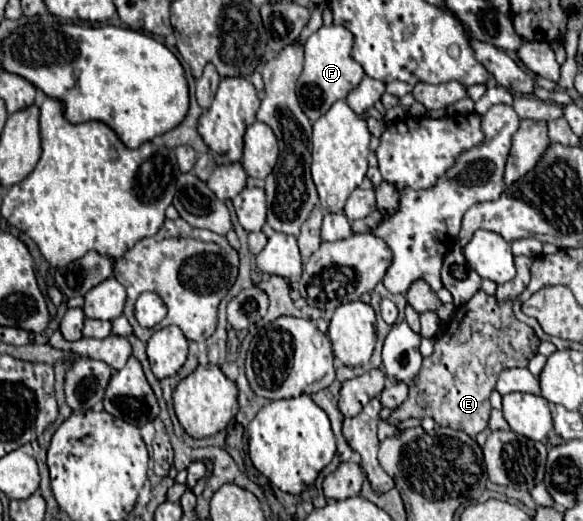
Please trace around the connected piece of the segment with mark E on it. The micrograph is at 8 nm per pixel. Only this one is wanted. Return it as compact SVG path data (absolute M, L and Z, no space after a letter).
M479 290L467 304L455 310L447 332L435 342L433 356L423 360L419 376L411 382L409 398L389 416L389 422L397 424L399 420L417 418L417 414L421 414L433 418L439 426L463 430L475 438L487 428L491 412L489 394L495 390L499 372L507 366L527 366L537 354L539 344L541 340L535 336L533 328L515 320L509 300L497 300Z

